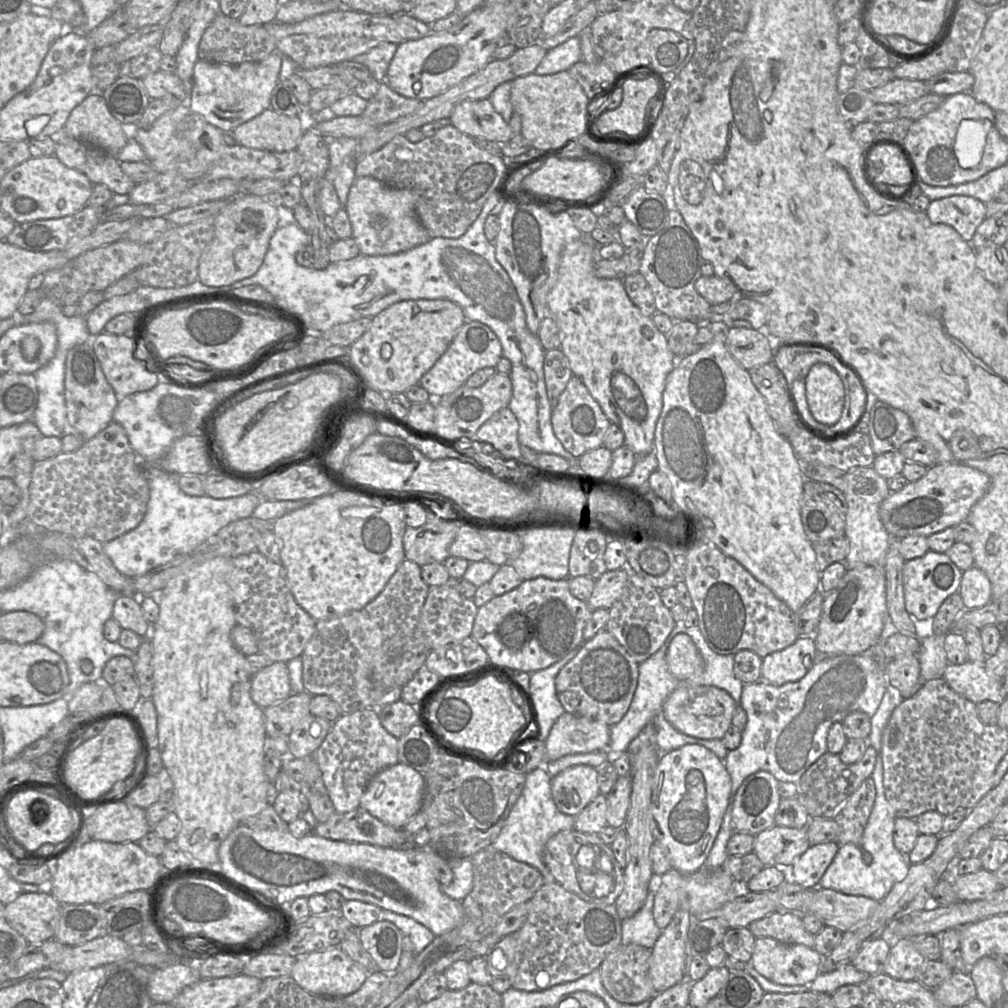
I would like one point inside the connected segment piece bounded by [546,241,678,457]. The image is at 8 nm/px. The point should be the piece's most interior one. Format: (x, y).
(623, 359)

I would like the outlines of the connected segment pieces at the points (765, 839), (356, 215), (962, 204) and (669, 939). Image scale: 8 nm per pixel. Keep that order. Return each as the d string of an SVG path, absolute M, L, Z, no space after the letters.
M772 826L755 836L753 852L768 866L791 867L808 848L806 828Z
M371 176L355 177L345 209L352 226L352 238L363 255L398 254L424 244L431 238L416 215L412 192L389 187Z
M964 195L932 200L925 212L932 223L951 226L969 243L986 218L985 203Z
M677 910L651 949L649 972L656 994L687 979L686 943L691 916L687 910Z

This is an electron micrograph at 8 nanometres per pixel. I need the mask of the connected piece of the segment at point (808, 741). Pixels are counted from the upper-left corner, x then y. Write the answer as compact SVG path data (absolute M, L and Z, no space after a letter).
M859 654L859 655L838 655L827 657L815 662L807 674L799 681L790 682L783 685L773 685L765 681L758 681L755 683L744 684L739 706L745 711L747 715L747 723L742 730L741 743L737 749L728 751L724 758L724 765L731 778L731 792L730 803L733 805L733 798L741 783L750 775L759 771L767 771L771 773L779 782L793 782L797 783L802 774L824 753L827 752L827 735L830 727L837 722L841 722L849 713L860 711L867 714L870 718L876 713L881 700L889 686L887 677L885 676L883 666L880 666L873 658Z

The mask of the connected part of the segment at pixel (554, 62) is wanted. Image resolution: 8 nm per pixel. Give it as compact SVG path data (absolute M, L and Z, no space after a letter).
M574 36L547 51L534 73L538 75L549 75L568 71L571 66L581 60L580 37Z

